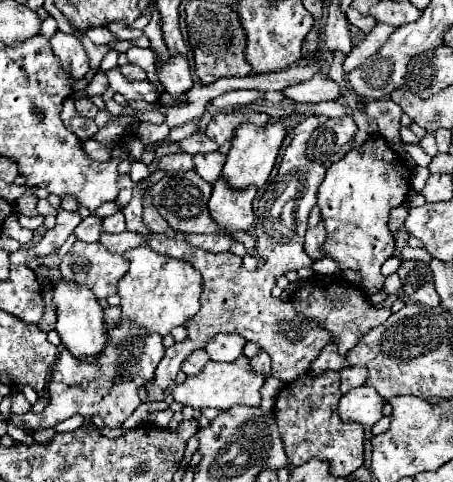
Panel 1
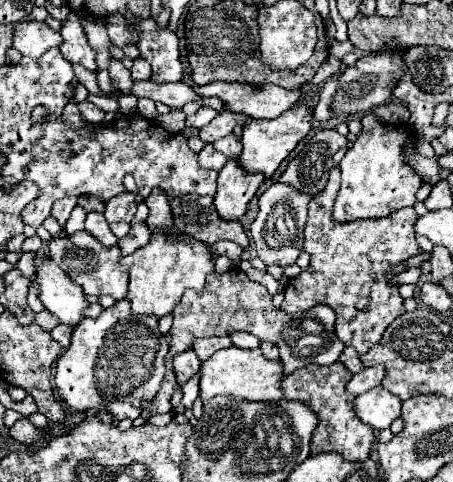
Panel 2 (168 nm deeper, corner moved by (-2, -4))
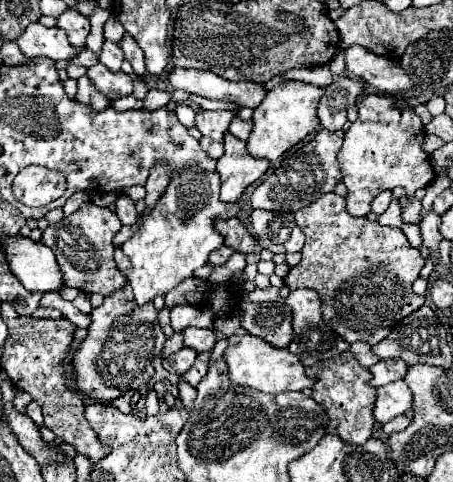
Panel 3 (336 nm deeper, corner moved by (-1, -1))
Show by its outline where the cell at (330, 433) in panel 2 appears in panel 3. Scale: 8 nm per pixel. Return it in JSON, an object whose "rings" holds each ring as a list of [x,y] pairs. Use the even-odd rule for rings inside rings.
{"rings":[[[350,351],[344,355],[338,355],[334,359],[326,359],[318,365],[306,367],[306,373],[316,379],[316,385],[312,387],[312,399],[328,413],[328,435],[338,435],[348,445],[362,445],[370,439],[372,427],[374,427],[374,393],[376,389],[366,385],[368,383],[368,369],[358,365],[358,361],[352,357]]]}

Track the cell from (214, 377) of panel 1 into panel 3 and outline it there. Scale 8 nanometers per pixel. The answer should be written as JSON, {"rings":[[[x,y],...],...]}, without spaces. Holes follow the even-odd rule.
{"rings":[[[230,335],[224,361],[228,365],[228,375],[234,385],[254,387],[262,393],[302,391],[314,385],[314,379],[304,373],[304,365],[296,355],[288,353],[288,349],[276,349],[254,335]]]}

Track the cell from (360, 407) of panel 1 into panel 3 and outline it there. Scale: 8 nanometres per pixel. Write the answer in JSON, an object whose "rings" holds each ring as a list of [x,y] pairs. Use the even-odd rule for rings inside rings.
{"rings":[[[394,381],[376,389],[374,419],[388,423],[398,415],[404,415],[412,407],[412,391],[404,381]]]}

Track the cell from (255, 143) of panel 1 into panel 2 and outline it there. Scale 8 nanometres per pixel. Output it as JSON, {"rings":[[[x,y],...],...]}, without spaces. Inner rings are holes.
{"rings":[[[295,104],[295,108],[285,110],[275,120],[251,120],[243,128],[243,152],[239,156],[241,166],[247,172],[263,172],[267,178],[273,176],[273,172],[279,168],[279,164],[293,152],[293,148],[309,134],[313,120],[313,110],[307,104]]]}

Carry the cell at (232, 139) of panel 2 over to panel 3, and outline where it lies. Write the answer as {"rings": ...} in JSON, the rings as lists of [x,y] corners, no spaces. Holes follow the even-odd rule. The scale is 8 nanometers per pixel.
{"rings":[[[234,117],[232,123],[230,123],[230,129],[228,129],[228,131],[230,131],[234,137],[246,141],[248,135],[250,135],[250,129],[252,129],[252,121],[242,121],[242,119]]]}

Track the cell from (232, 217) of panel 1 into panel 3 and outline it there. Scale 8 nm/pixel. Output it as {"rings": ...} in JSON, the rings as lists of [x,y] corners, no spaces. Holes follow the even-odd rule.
{"rings":[[[226,133],[224,155],[218,159],[218,173],[222,179],[220,201],[236,203],[242,193],[256,183],[268,169],[268,161],[258,161],[246,151],[246,143]]]}

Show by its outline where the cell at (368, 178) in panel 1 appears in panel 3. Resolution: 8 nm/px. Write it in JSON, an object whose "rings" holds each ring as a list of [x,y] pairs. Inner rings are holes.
{"rings":[[[366,95],[358,105],[358,121],[344,135],[338,161],[342,181],[348,187],[346,211],[354,217],[366,217],[370,201],[386,189],[402,187],[408,197],[414,197],[416,189],[426,187],[434,179],[428,155],[422,151],[424,127],[412,109],[420,101],[408,97],[406,103],[404,109],[394,109],[394,97]]]}

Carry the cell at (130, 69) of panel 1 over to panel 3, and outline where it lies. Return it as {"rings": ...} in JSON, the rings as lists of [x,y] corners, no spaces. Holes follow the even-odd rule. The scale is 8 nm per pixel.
{"rings":[[[124,37],[120,43],[124,57],[132,63],[132,69],[136,75],[144,75],[146,73],[146,65],[144,65],[144,53],[140,49],[140,45],[136,45],[136,41],[132,41],[132,37]]]}

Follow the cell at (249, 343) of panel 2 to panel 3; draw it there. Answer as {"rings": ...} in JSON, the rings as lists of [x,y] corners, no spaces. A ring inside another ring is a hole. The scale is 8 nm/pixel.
{"rings":[[[218,317],[214,321],[214,329],[224,335],[246,335],[246,329],[240,325],[238,317]]]}

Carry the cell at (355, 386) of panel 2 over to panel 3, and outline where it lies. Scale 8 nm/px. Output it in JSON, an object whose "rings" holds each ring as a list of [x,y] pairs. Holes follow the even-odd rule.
{"rings":[[[396,359],[396,361],[378,361],[376,365],[370,367],[370,373],[372,373],[372,379],[368,381],[368,385],[372,387],[380,387],[380,385],[386,385],[386,383],[392,383],[392,381],[398,381],[404,377],[404,373],[408,371],[408,365],[404,365],[404,361]]]}

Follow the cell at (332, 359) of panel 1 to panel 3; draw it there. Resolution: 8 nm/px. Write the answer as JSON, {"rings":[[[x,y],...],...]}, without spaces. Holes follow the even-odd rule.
{"rings":[[[356,341],[356,343],[350,345],[350,351],[352,351],[352,355],[356,357],[356,361],[358,361],[362,367],[372,367],[372,365],[378,361],[378,357],[372,353],[372,349],[370,349],[368,343]]]}

